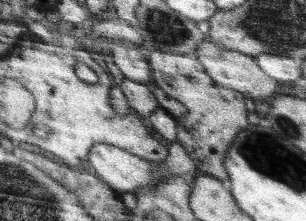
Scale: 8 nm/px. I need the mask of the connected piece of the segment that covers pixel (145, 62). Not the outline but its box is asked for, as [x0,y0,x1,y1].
[113,46,153,83]

